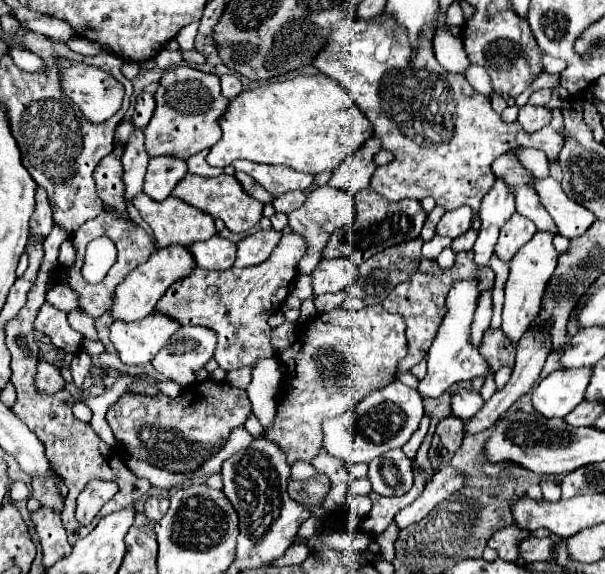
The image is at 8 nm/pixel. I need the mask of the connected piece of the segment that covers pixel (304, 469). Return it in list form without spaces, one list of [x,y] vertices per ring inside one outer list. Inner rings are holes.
[[[295,462],[295,464],[293,464],[293,474],[291,474],[291,478],[293,478],[295,482],[305,482],[305,480],[313,478],[315,474],[317,474],[317,470],[315,470],[311,464],[307,464],[307,462]]]

